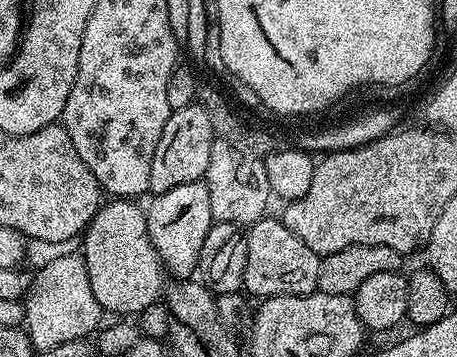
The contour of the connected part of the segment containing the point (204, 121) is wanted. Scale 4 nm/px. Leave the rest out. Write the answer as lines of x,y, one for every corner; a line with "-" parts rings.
194,105
178,111
170,111
167,125
163,125
163,134
159,145
155,145
155,157
151,157
151,181
149,191
153,195
167,193
179,185
200,183
211,165
211,149
215,142
211,117
204,107

